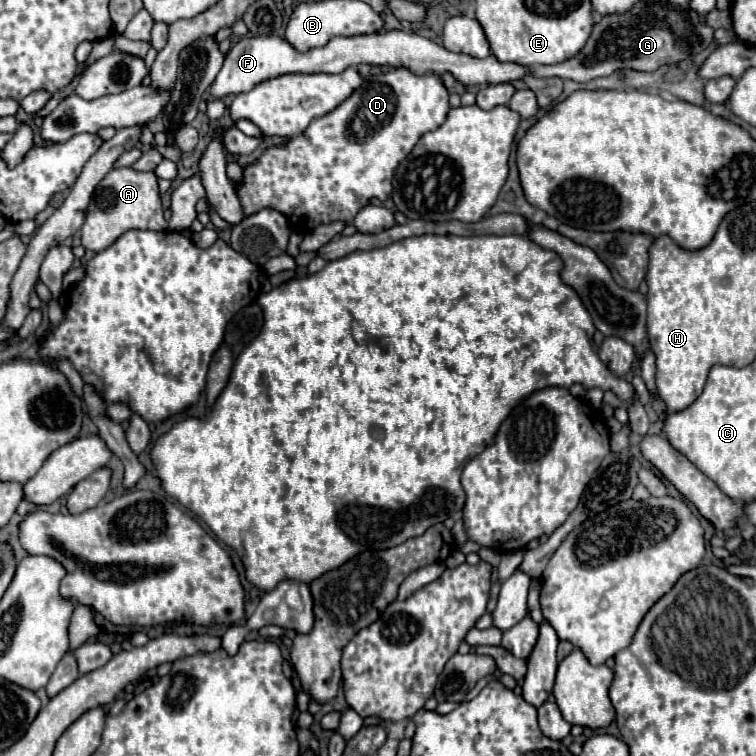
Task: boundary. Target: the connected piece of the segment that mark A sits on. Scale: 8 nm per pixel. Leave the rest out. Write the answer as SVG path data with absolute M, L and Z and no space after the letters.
M131 166L109 170L107 176L97 184L93 200L89 202L81 228L81 242L87 250L101 252L129 230L167 230L161 208L159 184L153 170L139 172Z

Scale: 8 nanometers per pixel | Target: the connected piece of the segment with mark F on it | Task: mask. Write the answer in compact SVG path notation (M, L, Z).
M391 30L391 32L375 32L375 34L361 34L361 36L337 36L327 46L311 48L307 52L297 52L283 36L247 36L241 38L227 54L225 64L221 72L217 74L215 82L211 84L211 96L223 98L227 94L241 94L249 92L255 84L277 78L283 74L341 74L347 66L357 64L371 64L371 66L403 66L415 74L443 74L451 72L459 82L465 86L477 86L477 84L499 84L499 82L511 82L515 78L523 78L527 74L527 68L521 64L505 62L501 64L495 56L487 56L485 60L471 58L467 54L453 54L447 52L447 48L431 42L429 38L423 38L415 32L403 32L403 30Z

